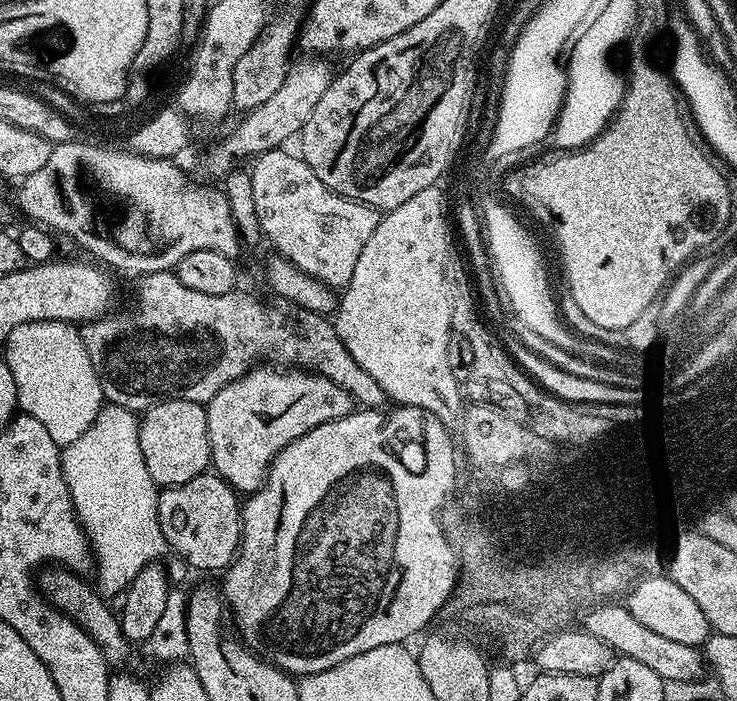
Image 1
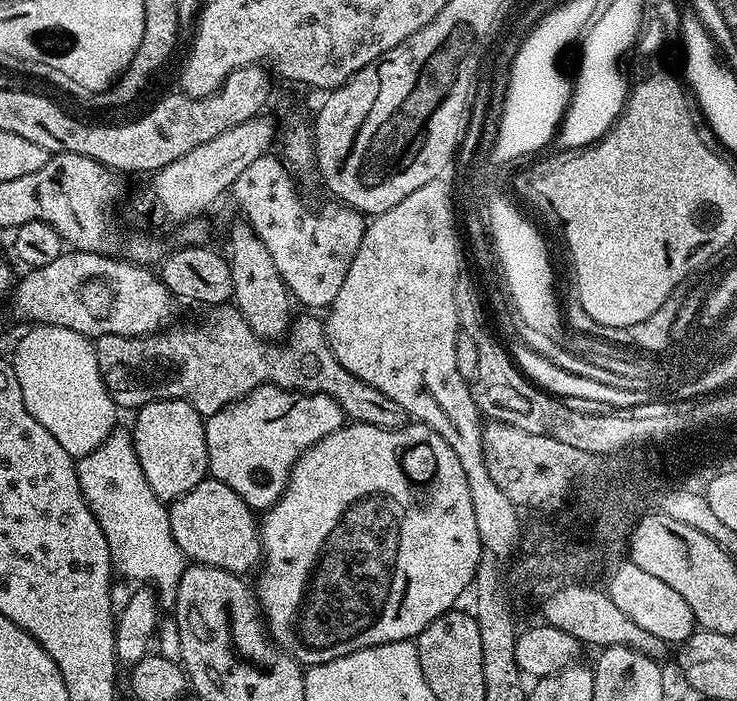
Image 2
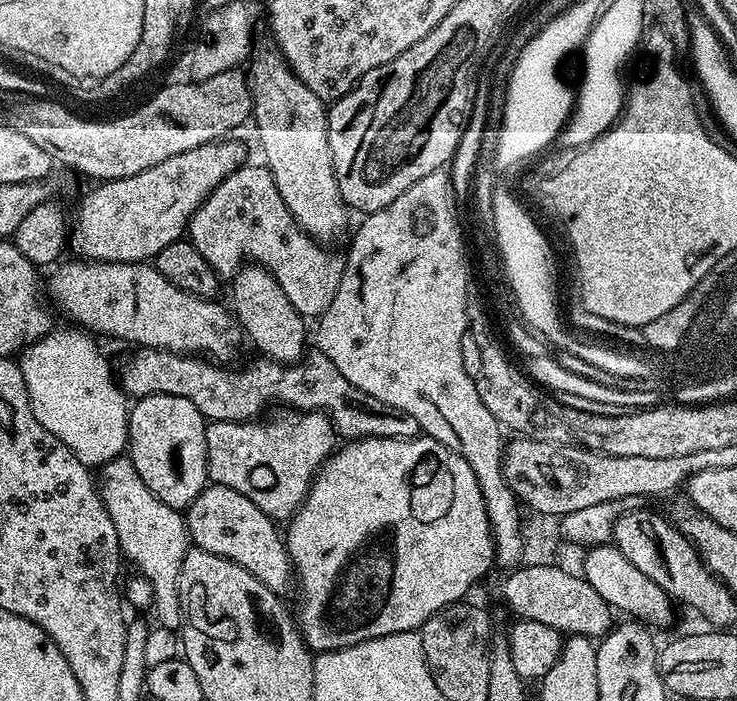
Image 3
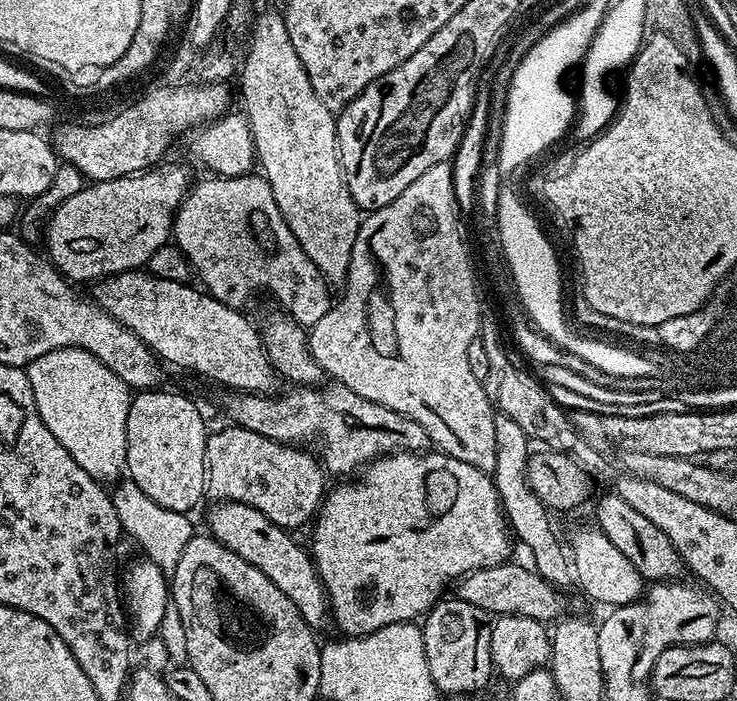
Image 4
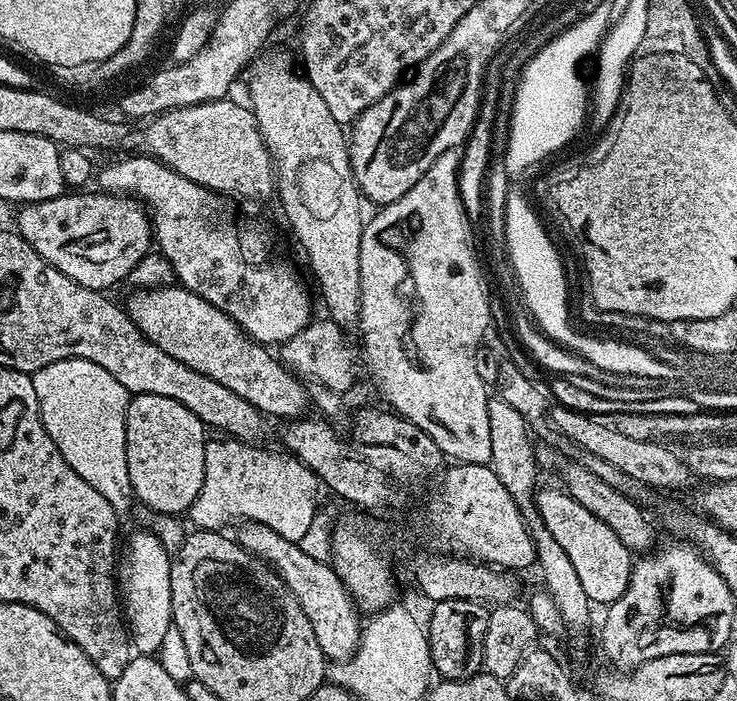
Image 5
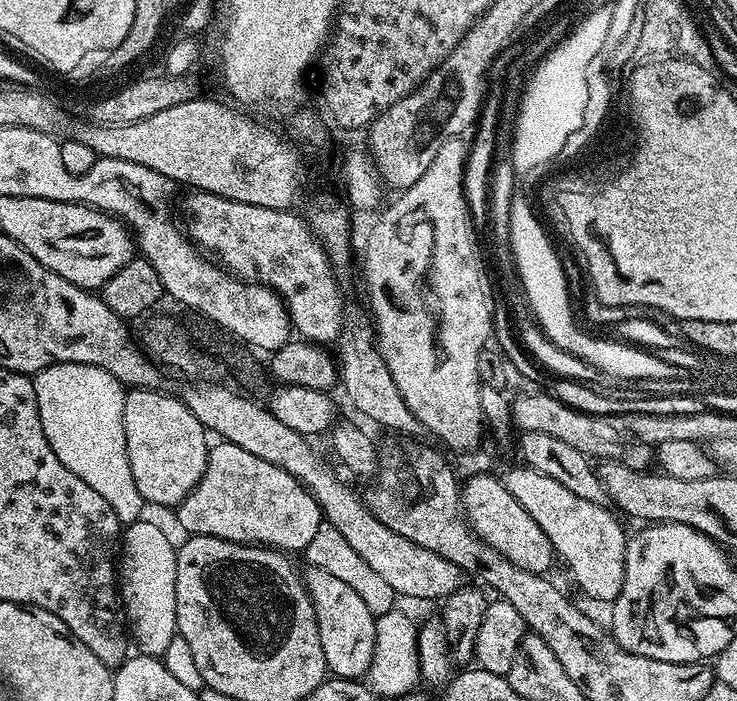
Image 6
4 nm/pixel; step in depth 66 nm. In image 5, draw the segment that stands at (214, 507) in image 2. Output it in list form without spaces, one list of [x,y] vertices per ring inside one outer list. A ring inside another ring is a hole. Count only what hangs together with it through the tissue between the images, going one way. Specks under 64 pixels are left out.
[[[250,520],[241,523],[239,528],[240,545],[252,556],[265,560],[280,575],[282,582],[290,586],[290,594],[298,598],[302,610],[306,610],[306,618],[310,618],[310,626],[314,626],[314,635],[318,637],[318,646],[322,646],[325,661],[350,659],[360,644],[362,616],[333,565],[310,558],[299,549],[297,541],[282,538],[282,534],[274,534],[270,526]]]

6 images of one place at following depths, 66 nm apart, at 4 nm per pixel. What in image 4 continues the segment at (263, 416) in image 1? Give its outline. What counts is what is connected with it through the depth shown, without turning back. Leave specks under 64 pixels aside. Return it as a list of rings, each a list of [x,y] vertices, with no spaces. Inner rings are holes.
[[[227,426],[221,432],[213,431],[206,442],[206,492],[213,501],[233,500],[246,506],[254,506],[254,510],[262,510],[270,522],[279,528],[297,530],[304,523],[315,517],[325,495],[324,479],[326,473],[317,457],[311,451],[300,446],[280,444],[277,440],[266,438],[262,434],[254,434],[239,426]]]

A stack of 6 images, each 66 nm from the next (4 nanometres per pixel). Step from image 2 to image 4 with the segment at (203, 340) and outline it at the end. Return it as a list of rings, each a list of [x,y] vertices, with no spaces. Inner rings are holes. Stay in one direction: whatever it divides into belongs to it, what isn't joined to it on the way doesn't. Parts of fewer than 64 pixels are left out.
[[[335,382],[325,383],[317,387],[292,386],[275,400],[272,394],[233,391],[224,400],[224,408],[233,425],[250,430],[254,434],[262,434],[280,444],[293,446],[311,446],[318,457],[325,473],[332,472],[336,478],[348,478],[356,467],[367,465],[378,456],[387,456],[393,452],[422,452],[429,447],[430,441],[426,430],[414,422],[414,418],[406,418],[387,406],[378,406],[378,402],[370,402],[370,398],[362,398],[362,394],[354,394],[346,386]]]

